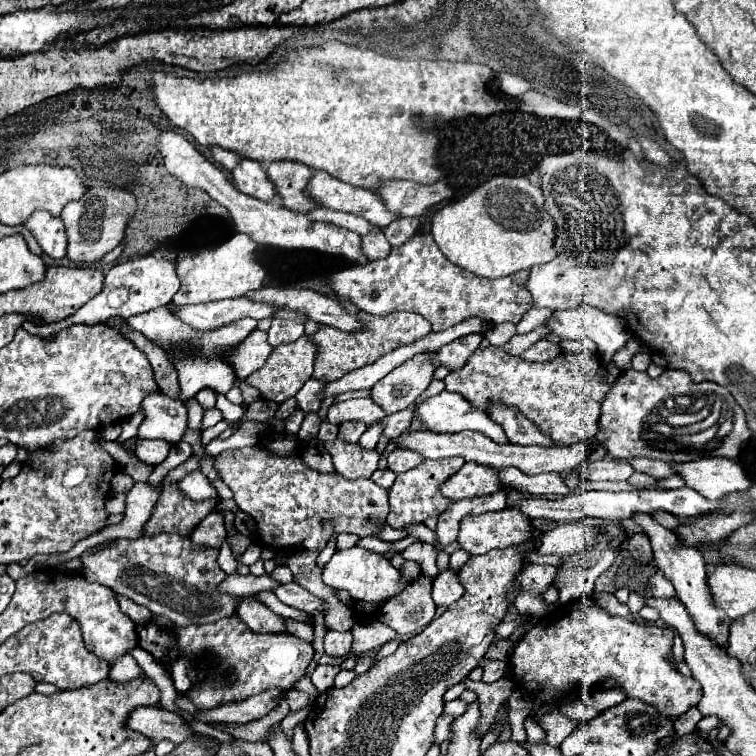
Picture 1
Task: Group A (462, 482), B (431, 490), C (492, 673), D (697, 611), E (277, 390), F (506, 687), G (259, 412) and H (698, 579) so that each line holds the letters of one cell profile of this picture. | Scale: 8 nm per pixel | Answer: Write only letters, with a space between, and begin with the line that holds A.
A
B
C
D H
E
F
G

